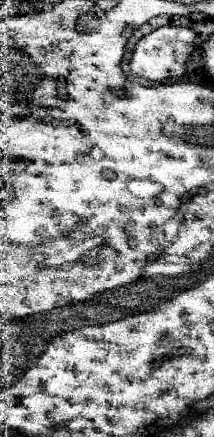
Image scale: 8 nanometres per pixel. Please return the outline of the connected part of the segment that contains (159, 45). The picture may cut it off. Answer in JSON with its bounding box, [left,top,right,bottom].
[130,25,196,81]

